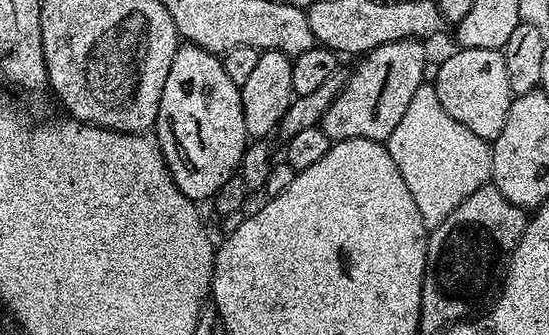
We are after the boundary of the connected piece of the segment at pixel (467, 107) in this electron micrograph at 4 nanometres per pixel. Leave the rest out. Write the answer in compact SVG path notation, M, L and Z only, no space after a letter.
M458 47L437 68L435 87L439 102L443 102L443 110L455 118L455 122L463 122L471 134L479 134L479 138L493 141L503 130L503 122L507 122L507 110L514 94L508 85L507 66L501 50L475 50Z

